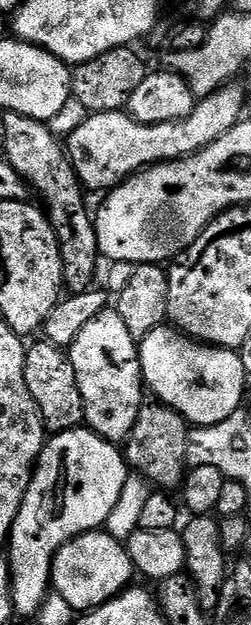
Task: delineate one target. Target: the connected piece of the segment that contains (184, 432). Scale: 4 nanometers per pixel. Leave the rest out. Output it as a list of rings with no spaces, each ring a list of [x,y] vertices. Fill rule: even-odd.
[[[159,401],[141,402],[138,417],[132,423],[132,430],[128,433],[128,438],[122,447],[122,454],[129,468],[133,467],[137,476],[143,477],[149,484],[160,489],[179,488],[186,474],[186,462],[184,458],[190,455],[190,424],[183,419],[172,407],[166,407]]]

